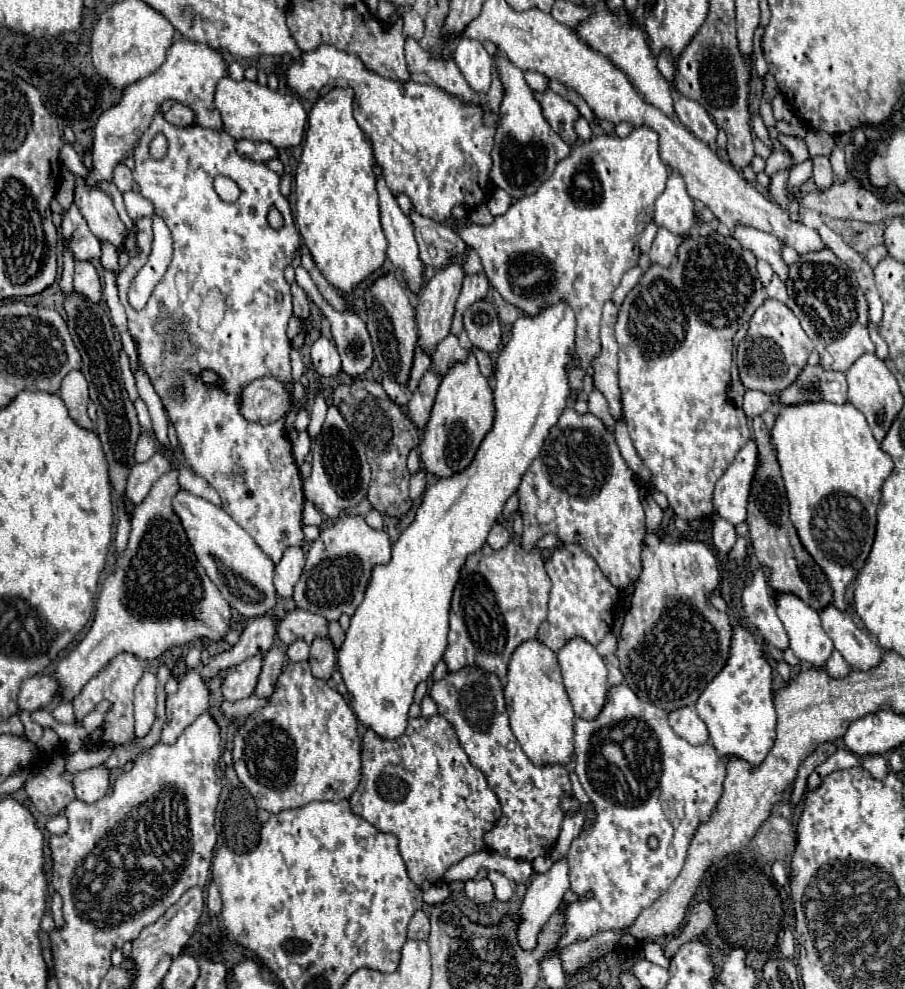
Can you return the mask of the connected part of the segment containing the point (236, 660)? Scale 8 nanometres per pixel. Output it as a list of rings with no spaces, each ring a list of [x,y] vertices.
[[[269,614],[259,616],[259,618],[253,618],[253,620],[245,626],[245,630],[243,630],[241,636],[239,636],[239,642],[237,642],[231,650],[225,650],[225,652],[221,652],[221,654],[211,656],[211,660],[207,662],[207,666],[203,666],[203,668],[199,670],[203,682],[209,682],[209,680],[215,678],[221,670],[231,668],[231,666],[237,666],[237,664],[245,662],[247,658],[265,656],[267,650],[269,650],[271,644],[273,644],[275,628],[277,628],[277,622],[275,622],[275,618],[269,616]]]

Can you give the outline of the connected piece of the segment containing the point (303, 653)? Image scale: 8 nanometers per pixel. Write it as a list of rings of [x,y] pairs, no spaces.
[[[296,640],[287,648],[287,656],[293,662],[303,662],[309,658],[309,644],[305,640]]]

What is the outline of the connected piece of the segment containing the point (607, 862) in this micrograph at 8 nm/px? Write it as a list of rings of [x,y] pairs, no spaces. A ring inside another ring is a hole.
[[[621,682],[609,688],[607,702],[597,718],[575,720],[575,774],[591,798],[597,818],[585,828],[583,836],[573,840],[567,854],[571,890],[579,894],[579,902],[567,908],[567,932],[559,940],[559,946],[589,938],[601,930],[623,930],[631,926],[641,910],[651,906],[669,888],[683,868],[687,848],[697,826],[713,814],[717,800],[721,798],[725,762],[717,756],[717,750],[711,744],[691,746],[683,738],[675,736],[667,722],[667,712],[649,702],[641,702],[633,690]],[[669,796],[687,796],[687,808],[683,800]],[[649,838],[657,838],[657,842],[651,846]],[[587,892],[591,892],[593,898],[587,898]]]

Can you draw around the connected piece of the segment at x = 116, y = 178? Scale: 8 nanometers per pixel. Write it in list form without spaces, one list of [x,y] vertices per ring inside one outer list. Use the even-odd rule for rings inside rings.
[[[119,164],[115,168],[115,172],[113,172],[113,184],[117,186],[117,190],[121,194],[125,194],[125,192],[129,192],[133,188],[133,174],[131,174],[131,170],[125,164]]]

